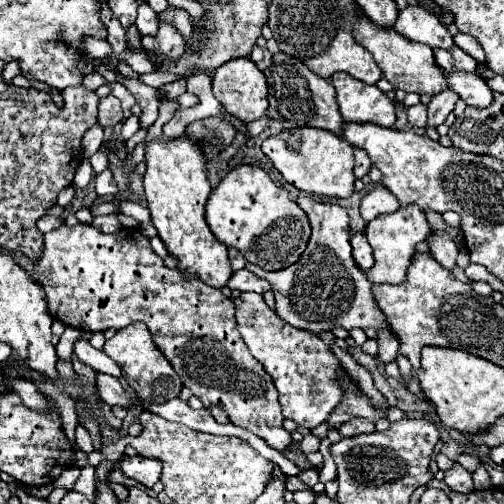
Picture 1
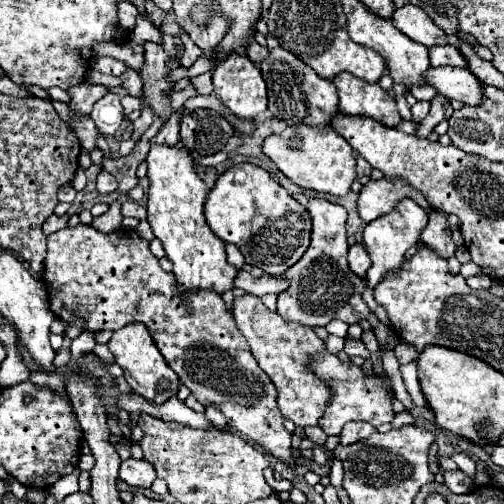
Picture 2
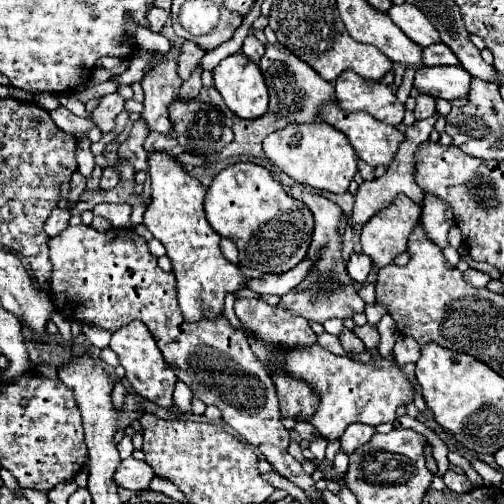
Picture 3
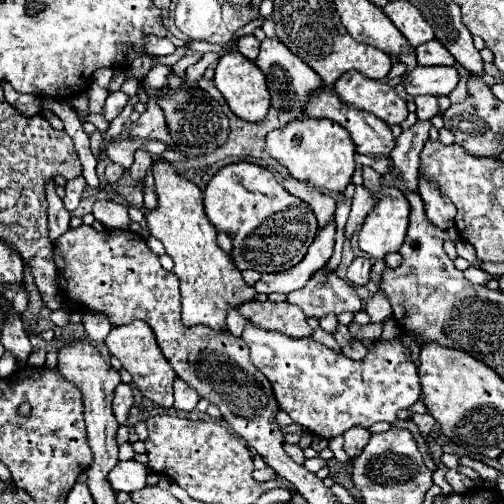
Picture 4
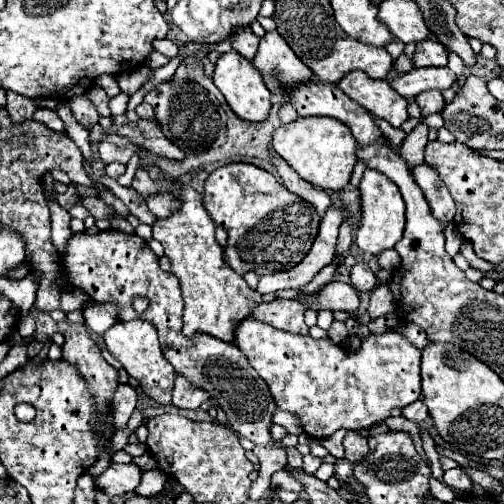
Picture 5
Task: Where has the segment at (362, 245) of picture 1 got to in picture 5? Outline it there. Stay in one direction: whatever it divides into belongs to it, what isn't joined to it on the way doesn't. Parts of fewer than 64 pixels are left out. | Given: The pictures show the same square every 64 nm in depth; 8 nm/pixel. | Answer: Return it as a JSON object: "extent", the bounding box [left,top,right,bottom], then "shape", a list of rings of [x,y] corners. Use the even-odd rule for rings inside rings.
{"extent":[350,262,376,292],"shape":[[[360,262],[352,268],[350,272],[350,280],[352,280],[352,286],[358,290],[358,292],[372,292],[376,288],[376,276],[374,272],[368,268],[366,262]]]}

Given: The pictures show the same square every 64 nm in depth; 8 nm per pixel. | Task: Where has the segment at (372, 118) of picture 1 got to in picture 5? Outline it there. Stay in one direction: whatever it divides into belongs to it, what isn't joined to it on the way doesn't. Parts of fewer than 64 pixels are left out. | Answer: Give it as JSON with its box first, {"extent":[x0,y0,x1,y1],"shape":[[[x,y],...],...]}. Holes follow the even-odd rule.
{"extent":[338,70,408,128],"shape":[[[354,70],[338,84],[342,92],[366,108],[370,114],[388,120],[394,128],[400,128],[408,120],[406,98],[390,88],[386,80],[374,80],[368,74]]]}

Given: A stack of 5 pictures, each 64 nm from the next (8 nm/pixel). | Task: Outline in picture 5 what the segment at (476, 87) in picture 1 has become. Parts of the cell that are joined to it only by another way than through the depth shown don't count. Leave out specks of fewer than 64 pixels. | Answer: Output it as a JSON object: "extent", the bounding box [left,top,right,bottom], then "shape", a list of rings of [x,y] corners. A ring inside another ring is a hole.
{"extent":[390,68,454,98],"shape":[[[414,68],[390,80],[390,86],[404,98],[414,98],[430,88],[446,90],[452,84],[454,84],[454,72],[450,68]]]}

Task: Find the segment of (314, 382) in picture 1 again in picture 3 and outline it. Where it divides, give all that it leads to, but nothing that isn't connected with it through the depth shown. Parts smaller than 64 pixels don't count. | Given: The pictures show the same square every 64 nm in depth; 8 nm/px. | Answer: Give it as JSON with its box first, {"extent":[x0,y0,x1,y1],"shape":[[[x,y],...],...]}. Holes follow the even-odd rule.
{"extent":[234,298,318,418],"shape":[[[236,298],[234,310],[244,328],[258,334],[266,342],[284,346],[316,344],[316,334],[312,332],[308,320],[288,312],[286,308],[270,306],[256,298]],[[276,372],[276,376],[272,376],[272,380],[278,390],[282,416],[288,416],[288,418],[312,416],[318,402],[308,384],[304,384],[302,380],[292,380],[290,376],[280,374],[280,372]]]}

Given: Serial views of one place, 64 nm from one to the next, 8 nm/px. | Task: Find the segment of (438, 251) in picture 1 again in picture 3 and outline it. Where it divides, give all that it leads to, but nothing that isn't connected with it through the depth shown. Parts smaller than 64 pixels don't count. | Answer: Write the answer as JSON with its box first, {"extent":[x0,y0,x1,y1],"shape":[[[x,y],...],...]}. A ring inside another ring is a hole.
{"extent":[422,192,454,248],"shape":[[[424,192],[424,204],[422,204],[422,224],[430,240],[434,240],[440,248],[448,246],[446,234],[450,226],[454,226],[452,208],[444,204],[442,200],[436,200],[436,196]]]}

